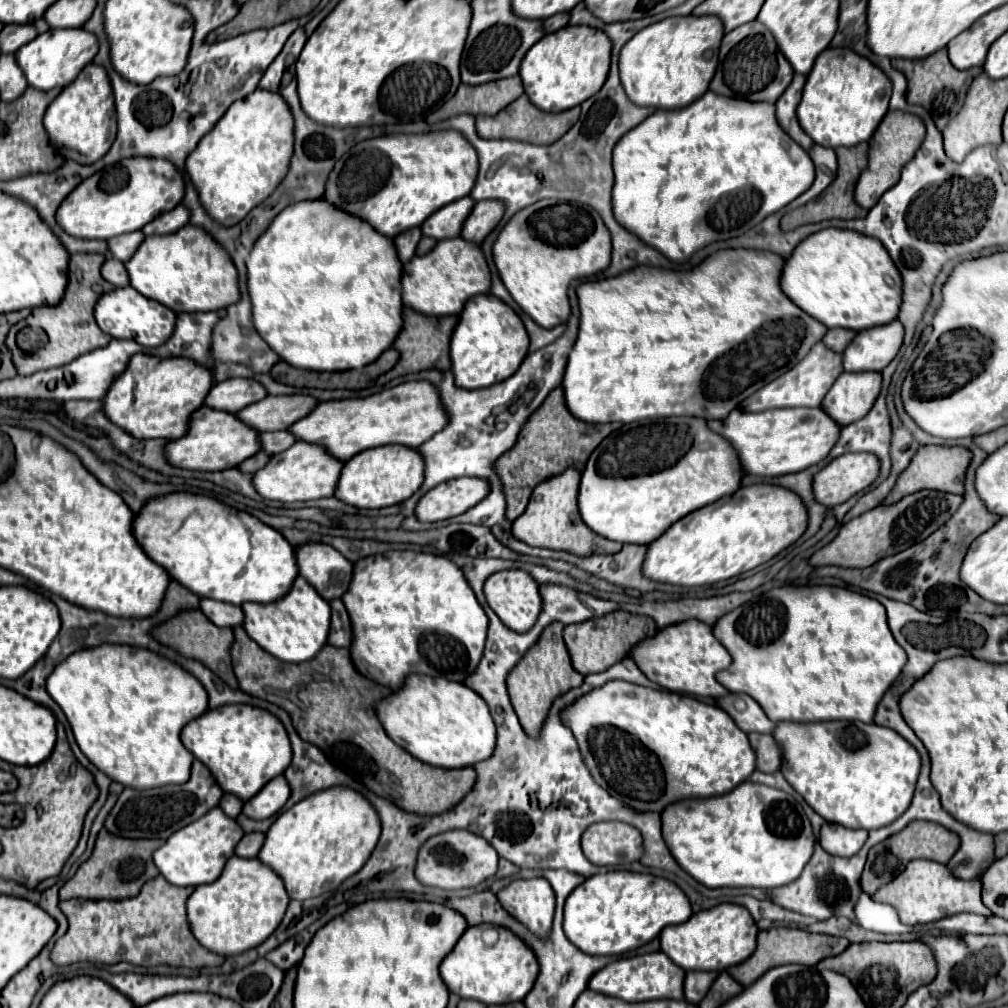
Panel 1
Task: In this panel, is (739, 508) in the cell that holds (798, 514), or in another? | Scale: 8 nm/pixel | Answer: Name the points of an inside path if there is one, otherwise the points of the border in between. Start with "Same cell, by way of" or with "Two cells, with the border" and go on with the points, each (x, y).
Same cell, by way of (784, 504)

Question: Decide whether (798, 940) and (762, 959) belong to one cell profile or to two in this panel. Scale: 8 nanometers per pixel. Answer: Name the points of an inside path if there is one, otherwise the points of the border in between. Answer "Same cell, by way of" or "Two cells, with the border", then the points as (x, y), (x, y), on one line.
Same cell, by way of (781, 951)

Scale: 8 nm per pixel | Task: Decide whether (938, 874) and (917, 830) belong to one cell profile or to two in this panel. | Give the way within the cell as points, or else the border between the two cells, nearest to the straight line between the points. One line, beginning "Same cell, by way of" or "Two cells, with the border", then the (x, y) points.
Two cells, with the border (883, 885), (887, 885), (900, 875), (906, 868), (906, 865), (909, 865), (910, 861), (929, 859), (930, 861), (936, 861), (936, 863), (946, 864)

